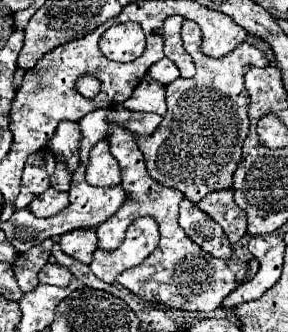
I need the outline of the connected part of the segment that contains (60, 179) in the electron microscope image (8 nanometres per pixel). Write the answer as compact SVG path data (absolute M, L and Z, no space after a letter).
M55 155L55 161L57 161L57 167L55 167L55 173L51 175L51 187L57 189L57 191L69 191L71 175L67 171L63 155Z

